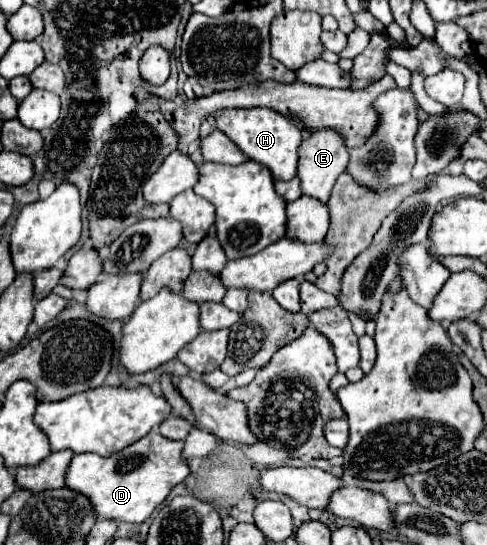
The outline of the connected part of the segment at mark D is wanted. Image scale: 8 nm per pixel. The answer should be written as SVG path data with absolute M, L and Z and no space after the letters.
M152 431L138 443L132 443L110 457L80 453L72 457L66 473L66 485L74 491L86 493L94 503L98 517L142 523L168 497L168 493L190 475L190 467L182 459L182 449L184 441L172 441L158 431Z

